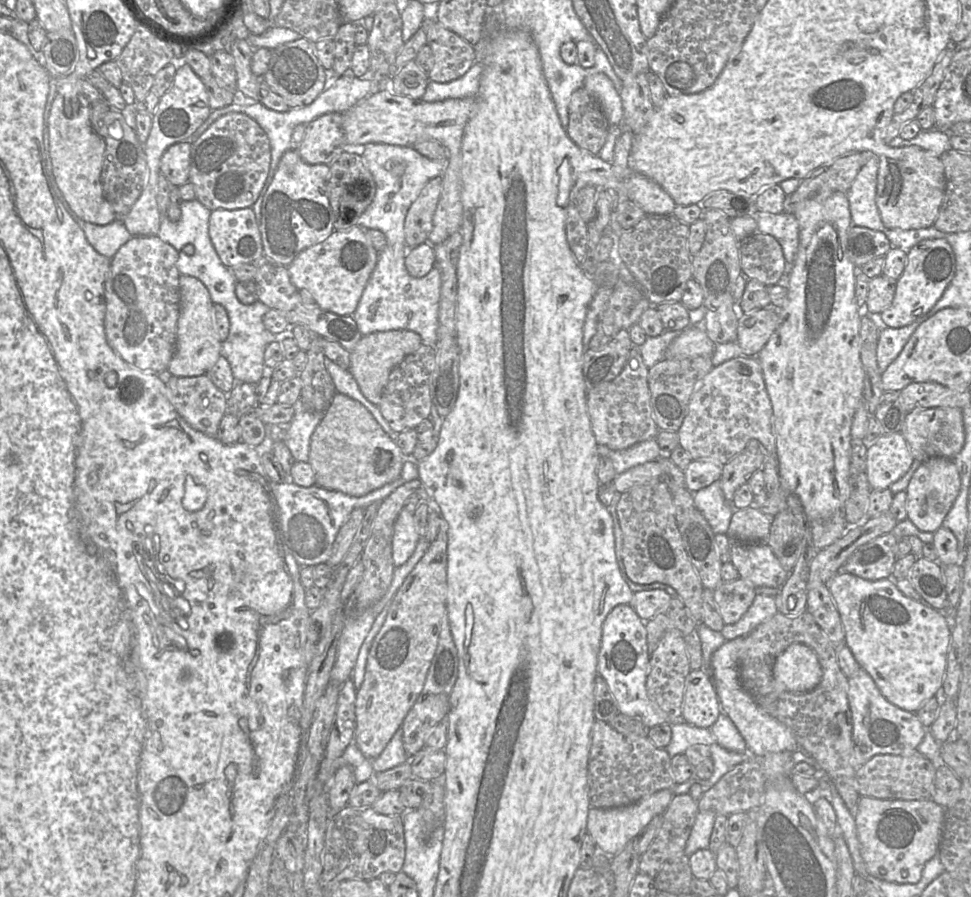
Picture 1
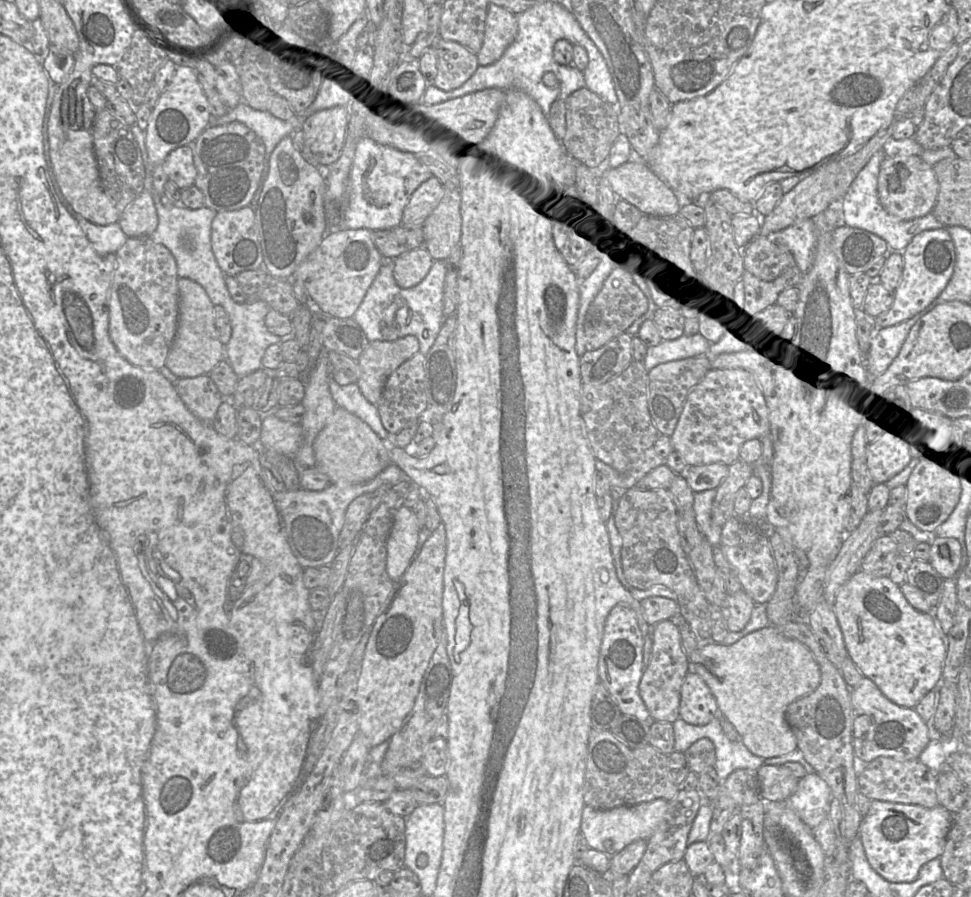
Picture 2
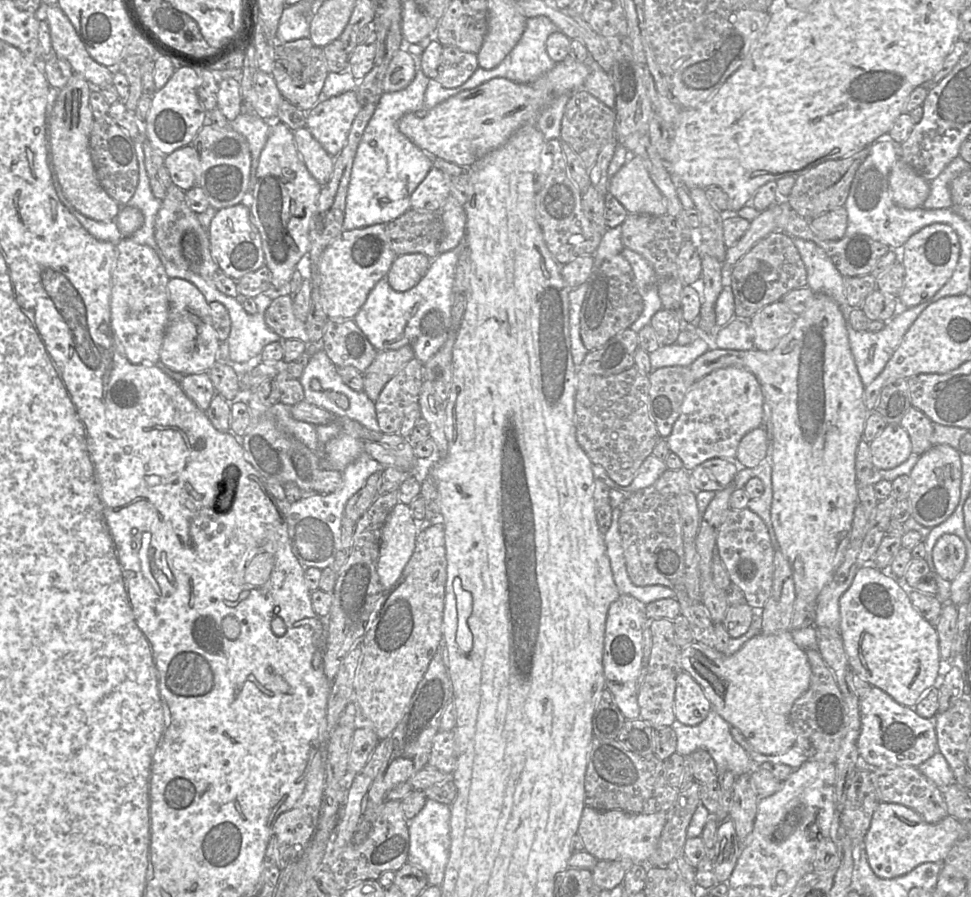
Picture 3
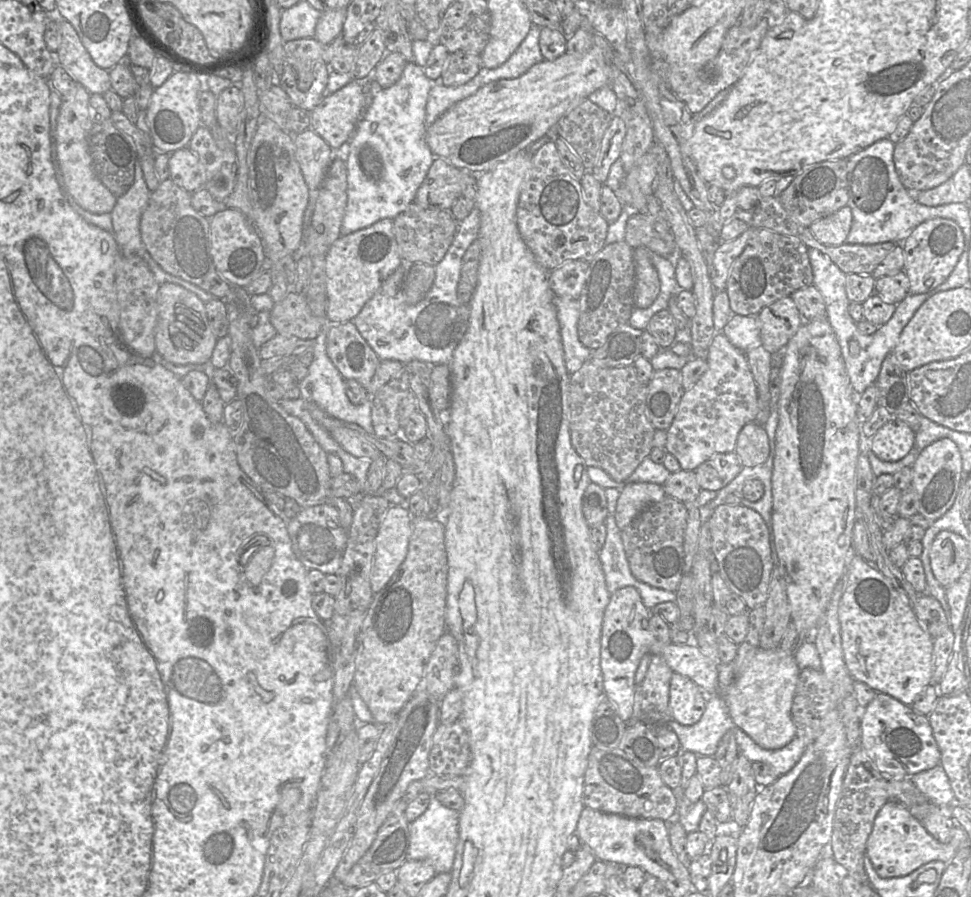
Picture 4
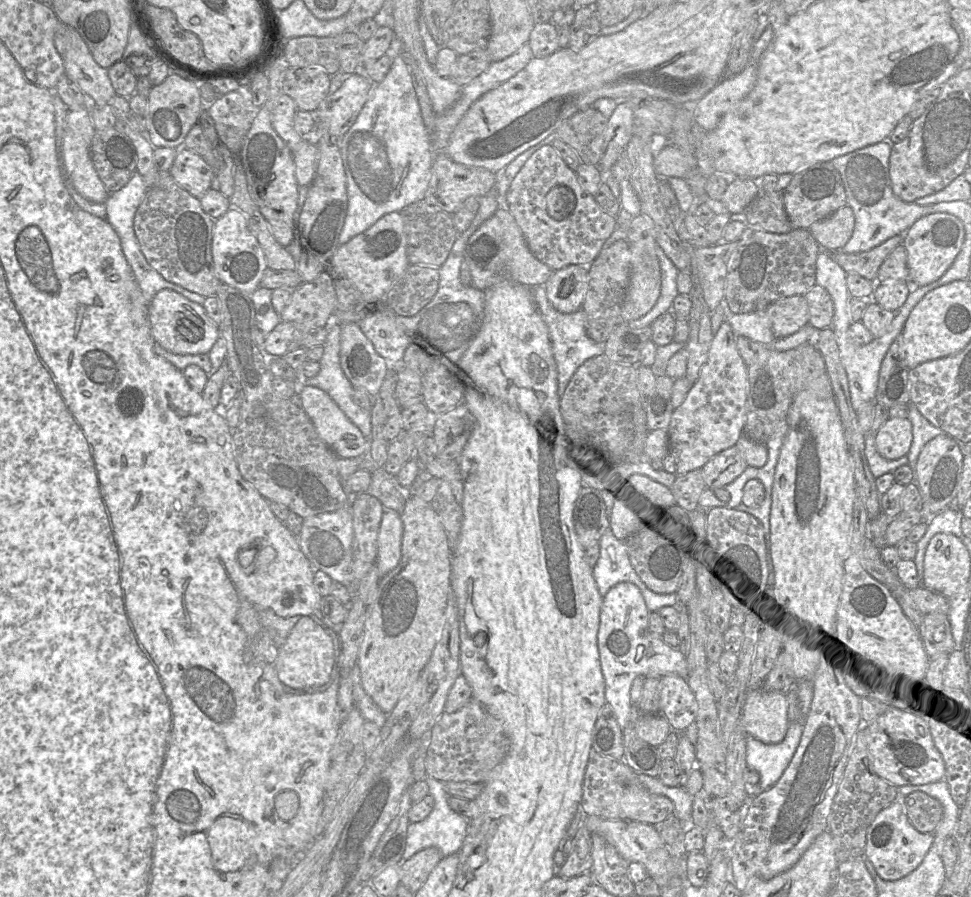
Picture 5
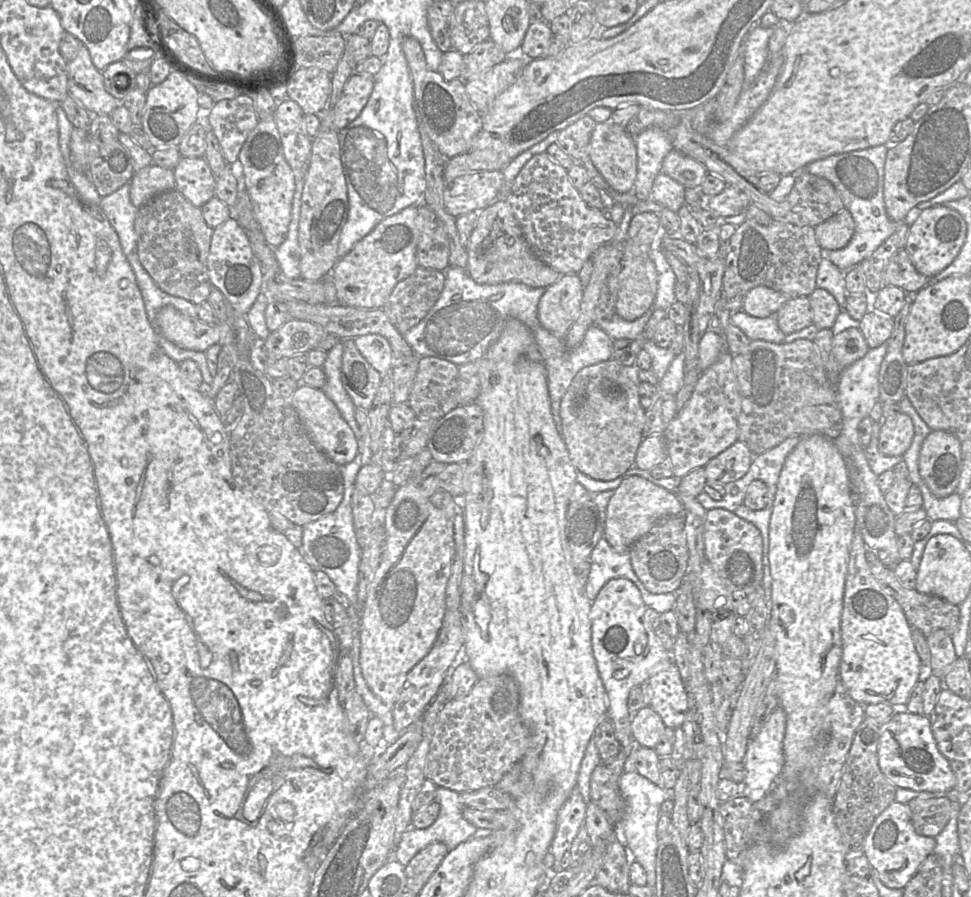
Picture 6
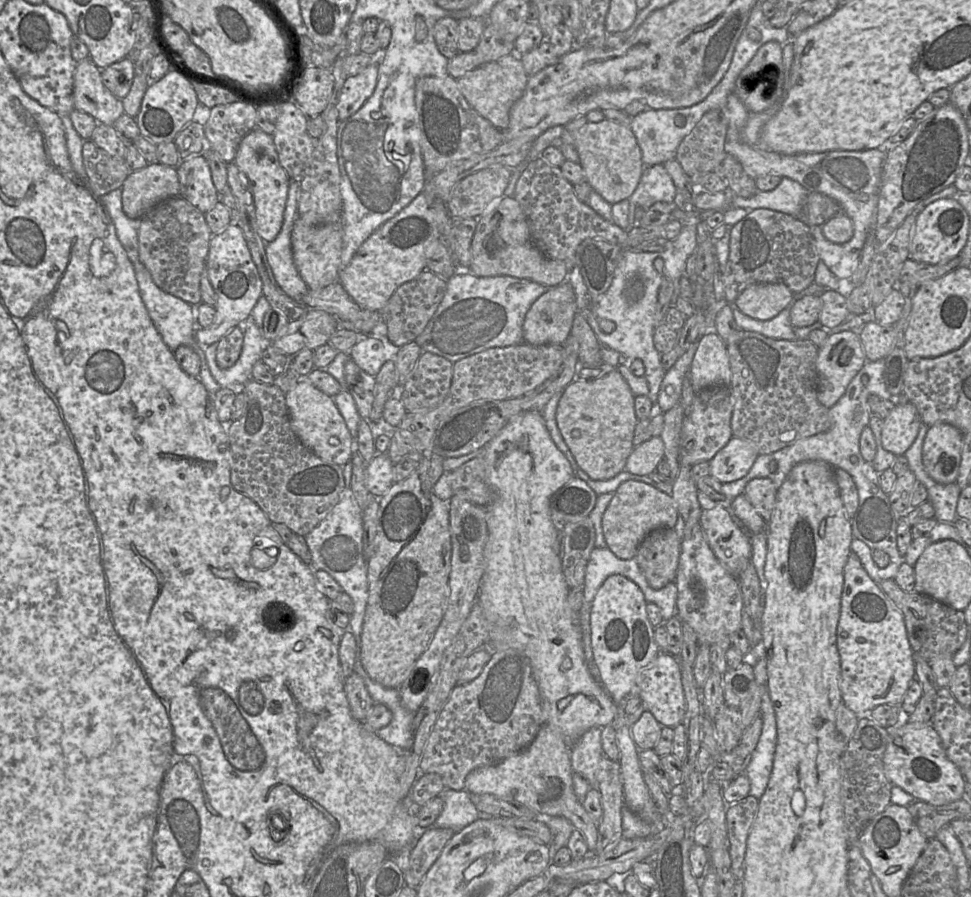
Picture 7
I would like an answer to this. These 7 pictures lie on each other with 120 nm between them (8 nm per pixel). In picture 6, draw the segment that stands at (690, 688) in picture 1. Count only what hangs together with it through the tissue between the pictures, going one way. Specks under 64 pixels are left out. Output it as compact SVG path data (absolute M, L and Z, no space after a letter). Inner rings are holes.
M672 662L667 669L657 672L645 682L648 682L652 689L649 707L661 716L666 727L682 727L688 712L688 696L677 665Z

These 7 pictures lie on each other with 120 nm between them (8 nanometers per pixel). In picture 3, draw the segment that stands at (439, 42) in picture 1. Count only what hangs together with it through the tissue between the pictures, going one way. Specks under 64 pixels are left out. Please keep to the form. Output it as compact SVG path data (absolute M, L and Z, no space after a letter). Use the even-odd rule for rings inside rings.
M444 46L435 80L445 88L456 88L464 84L478 67L477 54Z

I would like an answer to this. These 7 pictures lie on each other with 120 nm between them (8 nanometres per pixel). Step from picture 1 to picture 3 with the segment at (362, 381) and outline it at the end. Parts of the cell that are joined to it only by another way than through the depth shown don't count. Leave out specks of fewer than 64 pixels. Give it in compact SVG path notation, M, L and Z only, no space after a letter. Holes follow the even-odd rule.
M410 345L395 350L378 351L371 365L363 373L364 392L375 402L386 383L414 358Z

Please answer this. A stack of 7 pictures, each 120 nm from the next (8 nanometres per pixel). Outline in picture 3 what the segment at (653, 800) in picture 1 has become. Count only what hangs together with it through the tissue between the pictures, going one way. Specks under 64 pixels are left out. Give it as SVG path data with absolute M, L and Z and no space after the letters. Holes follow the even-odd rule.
M585 805L578 826L578 834L584 844L584 850L597 860L629 859L634 864L647 864L657 848L666 820L667 812L665 811L640 814L622 810L596 810Z

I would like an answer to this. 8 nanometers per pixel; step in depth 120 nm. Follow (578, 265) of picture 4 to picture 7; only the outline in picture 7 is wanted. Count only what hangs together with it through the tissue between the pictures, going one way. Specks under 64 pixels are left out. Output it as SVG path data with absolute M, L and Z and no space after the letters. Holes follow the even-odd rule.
M565 280L549 288L531 305L523 322L524 343L563 344L578 312L571 284Z

